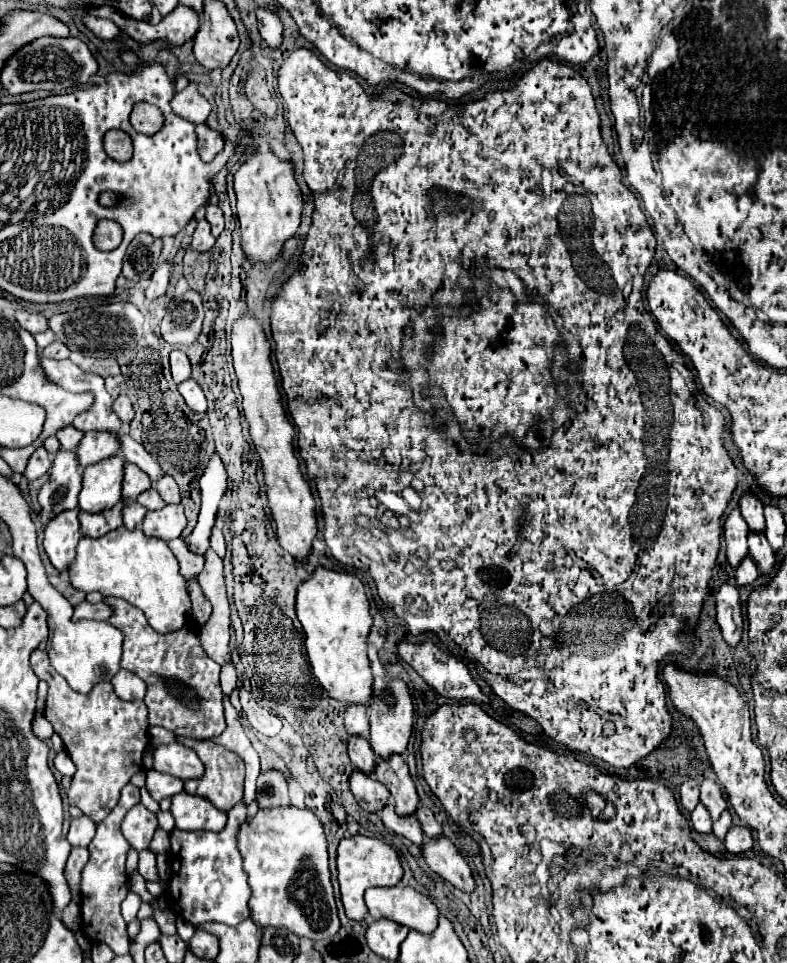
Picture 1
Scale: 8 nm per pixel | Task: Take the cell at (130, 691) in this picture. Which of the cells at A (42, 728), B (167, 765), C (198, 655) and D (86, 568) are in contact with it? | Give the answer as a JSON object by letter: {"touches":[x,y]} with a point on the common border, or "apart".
{"A":"apart","B":"apart","C":{"touches":[138,677]},"D":"apart"}

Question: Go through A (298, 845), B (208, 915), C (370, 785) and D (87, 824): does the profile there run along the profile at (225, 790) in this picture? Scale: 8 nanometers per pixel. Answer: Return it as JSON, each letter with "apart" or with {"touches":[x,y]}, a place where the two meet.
{"A":"apart","B":{"touches":[234,804]},"C":"apart","D":"apart"}

